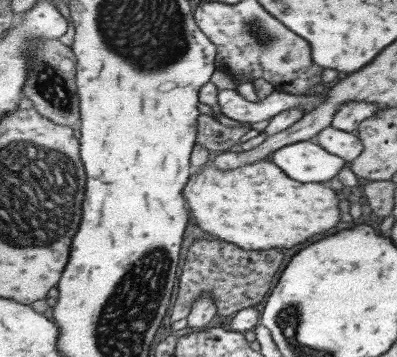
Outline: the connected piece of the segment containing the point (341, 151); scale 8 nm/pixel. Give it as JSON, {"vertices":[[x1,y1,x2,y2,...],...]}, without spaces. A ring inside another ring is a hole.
{"vertices":[[333,125,322,130,316,139,325,150,344,158,350,164,365,149,362,139,358,137,357,132,352,133,351,131,339,130]]}

